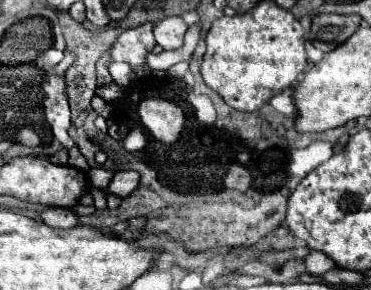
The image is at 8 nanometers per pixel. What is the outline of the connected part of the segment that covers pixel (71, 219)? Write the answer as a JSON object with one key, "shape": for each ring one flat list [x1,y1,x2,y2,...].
{"shape":[[47,209,41,213,41,221,49,227,57,229,71,229,77,225,77,215,67,209]]}

